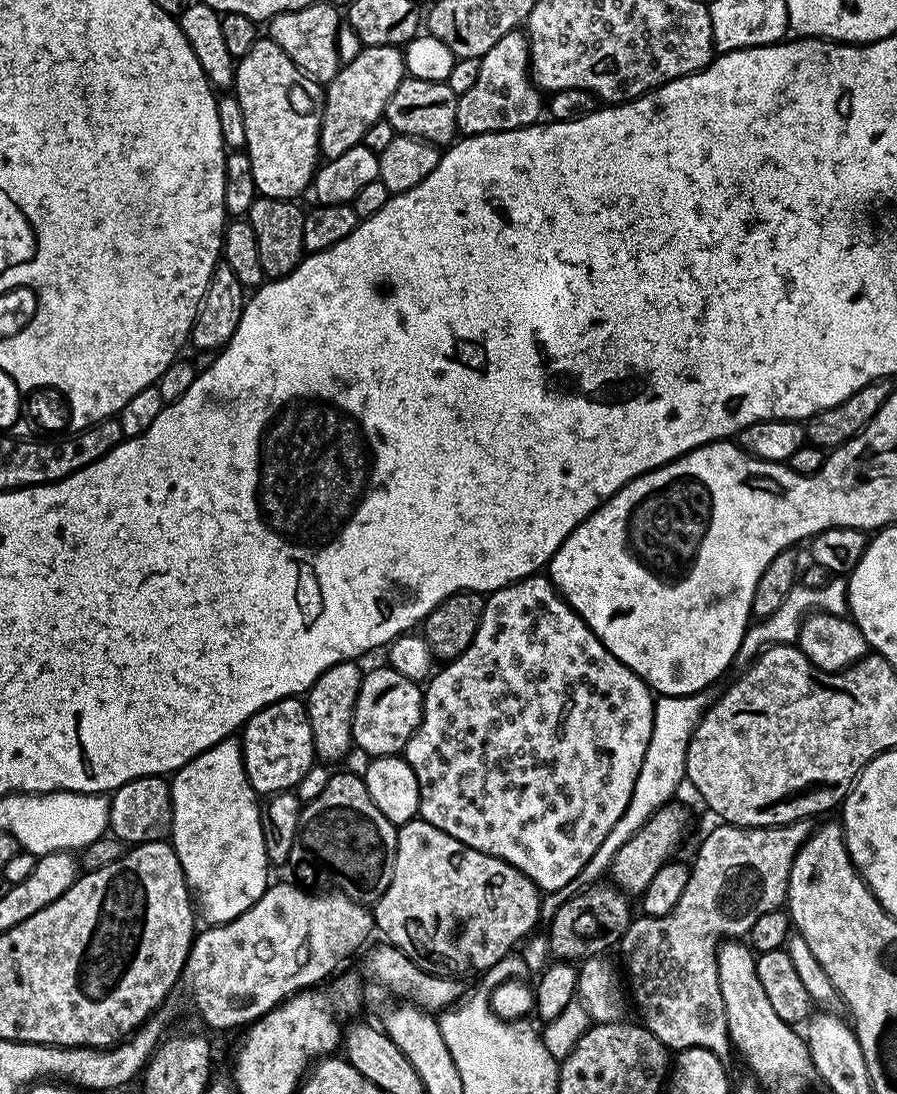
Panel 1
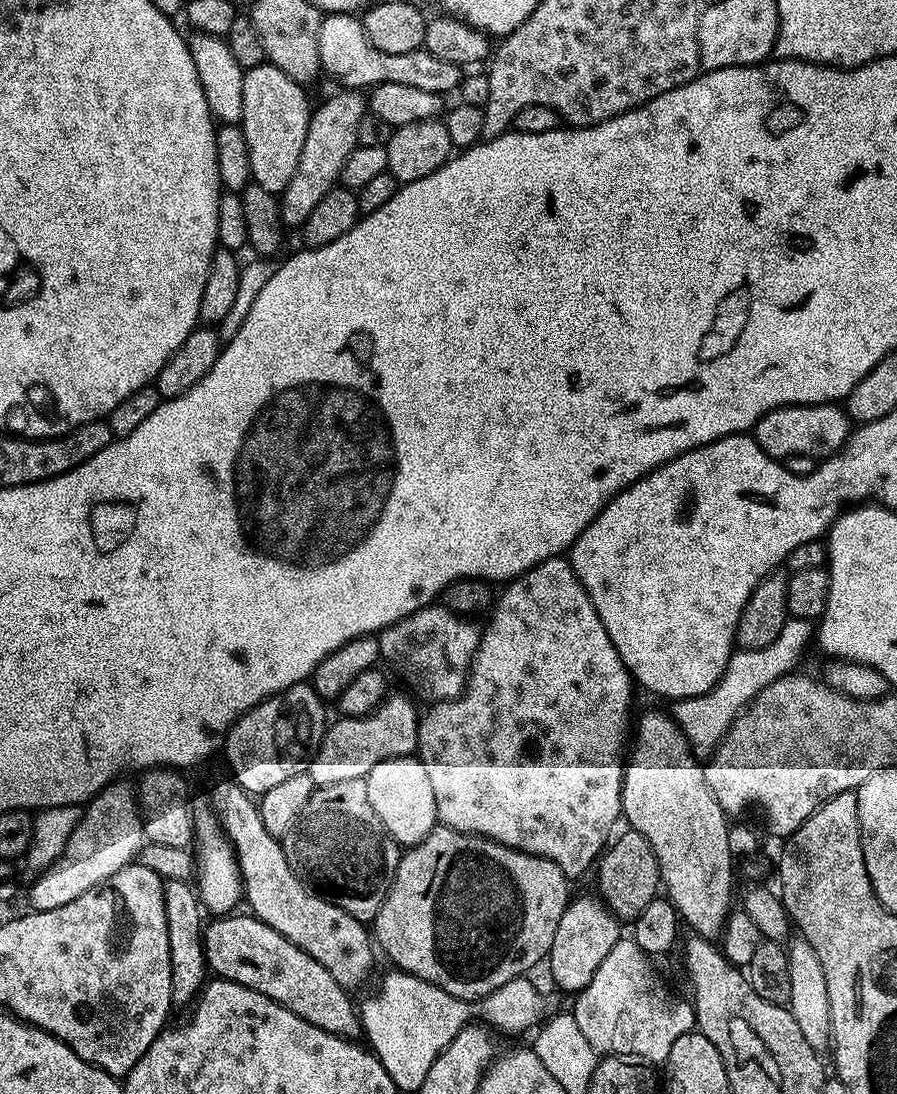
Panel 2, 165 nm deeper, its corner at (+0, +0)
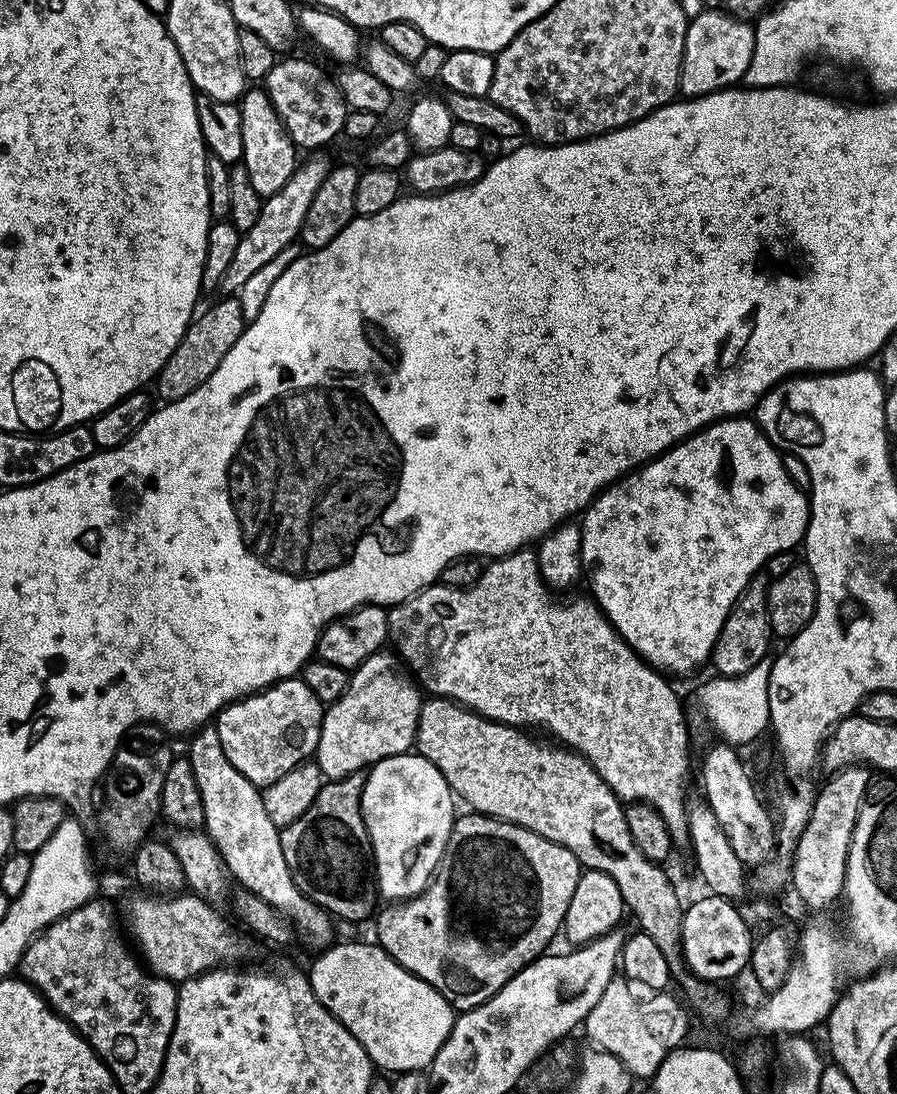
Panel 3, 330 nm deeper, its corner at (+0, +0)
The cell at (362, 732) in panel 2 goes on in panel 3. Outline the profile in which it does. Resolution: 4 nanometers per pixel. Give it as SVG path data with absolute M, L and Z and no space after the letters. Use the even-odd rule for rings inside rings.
M381 650L364 659L353 669L347 690L325 709L314 753L325 779L340 780L387 757L409 753L415 745L423 701L421 689L395 653Z

